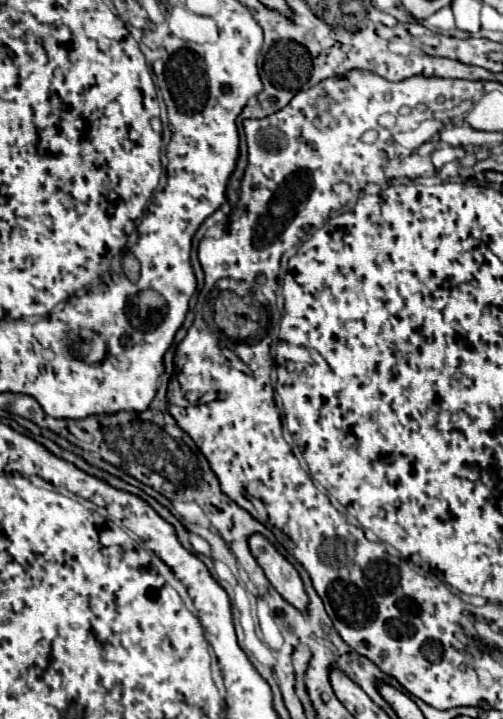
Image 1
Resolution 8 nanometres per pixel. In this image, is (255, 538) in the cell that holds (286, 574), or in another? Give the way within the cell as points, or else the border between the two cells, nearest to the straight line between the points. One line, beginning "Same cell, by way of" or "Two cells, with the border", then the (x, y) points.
Same cell, by way of (285, 568)

